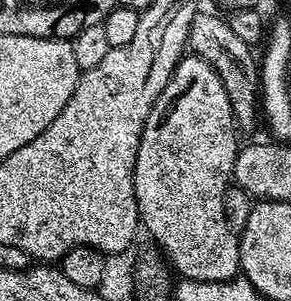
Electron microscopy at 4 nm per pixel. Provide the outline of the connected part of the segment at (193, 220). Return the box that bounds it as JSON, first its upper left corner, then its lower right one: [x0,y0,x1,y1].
[134,55,240,282]

